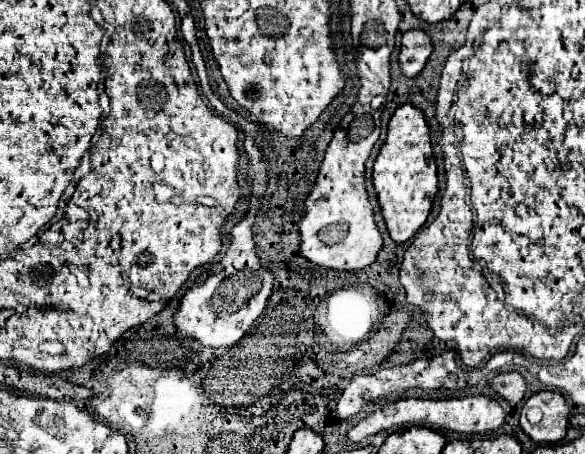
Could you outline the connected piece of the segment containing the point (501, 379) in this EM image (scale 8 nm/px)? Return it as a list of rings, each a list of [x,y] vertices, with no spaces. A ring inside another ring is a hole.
[[[510,371],[510,373],[500,373],[492,379],[492,387],[510,403],[518,405],[524,399],[526,393],[526,381],[520,373]]]

